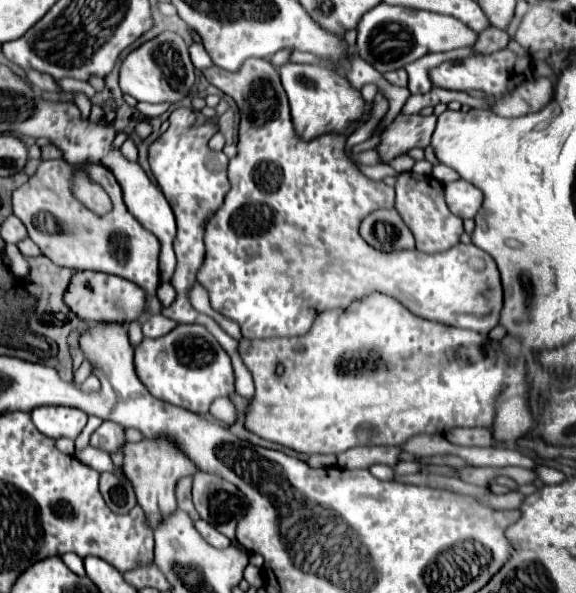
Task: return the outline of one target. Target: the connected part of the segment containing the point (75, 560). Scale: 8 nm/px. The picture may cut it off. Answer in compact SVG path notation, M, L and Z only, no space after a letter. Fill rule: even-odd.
M65 553L61 559L63 559L63 563L65 563L73 573L77 573L77 575L85 575L83 559L81 559L81 557L77 557L75 553Z

